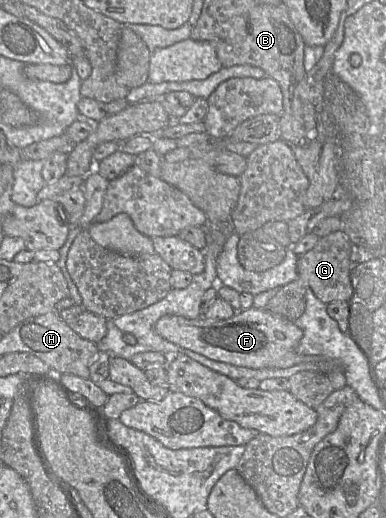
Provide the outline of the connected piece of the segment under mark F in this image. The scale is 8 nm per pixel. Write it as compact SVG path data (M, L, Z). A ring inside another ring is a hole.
M251 307L226 320L212 320L204 316L188 319L182 316L165 315L156 322L155 330L162 338L183 349L234 366L252 369L289 368L301 363L323 362L333 368L326 374L333 388L340 390L347 386L345 374L338 362L298 353L303 331L294 322L274 315L265 309Z

